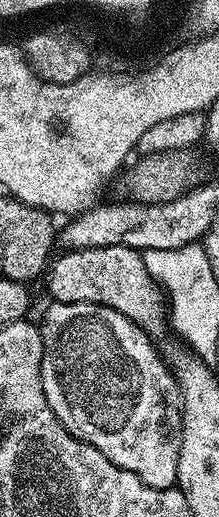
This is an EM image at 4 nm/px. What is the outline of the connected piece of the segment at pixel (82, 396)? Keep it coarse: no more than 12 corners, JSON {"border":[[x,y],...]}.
{"border":[[102,304],[49,305],[44,398],[148,486],[178,483],[182,392]]}

